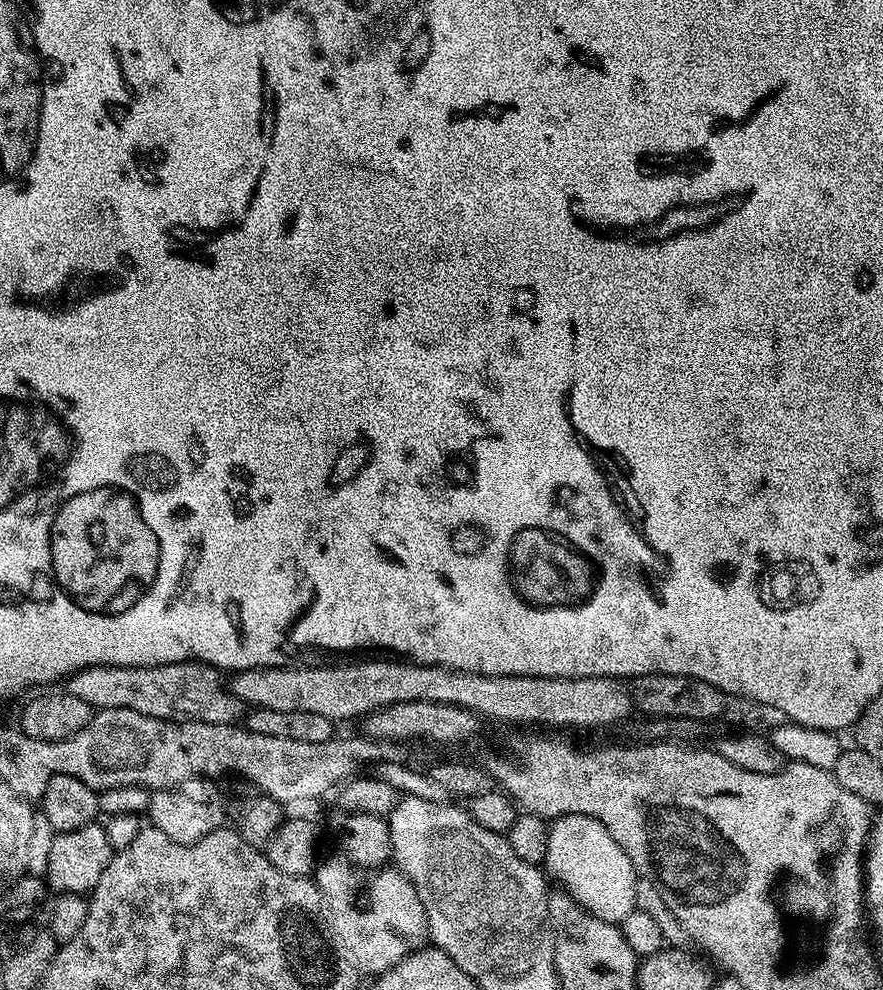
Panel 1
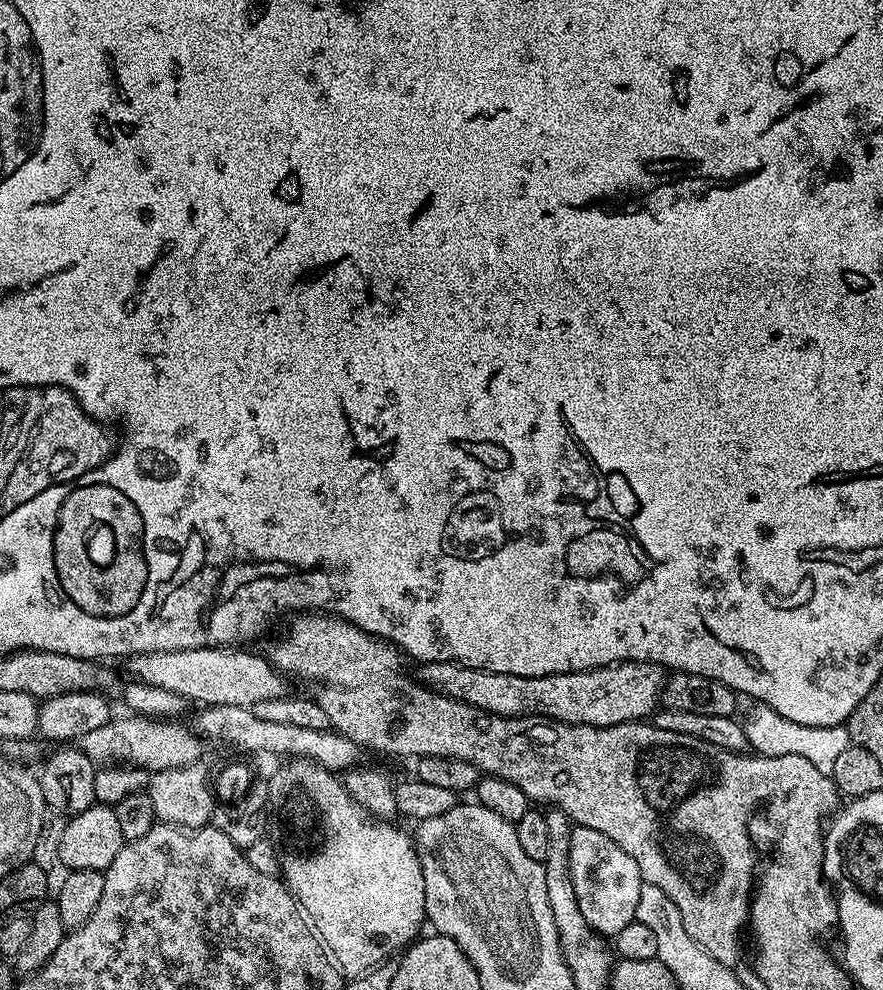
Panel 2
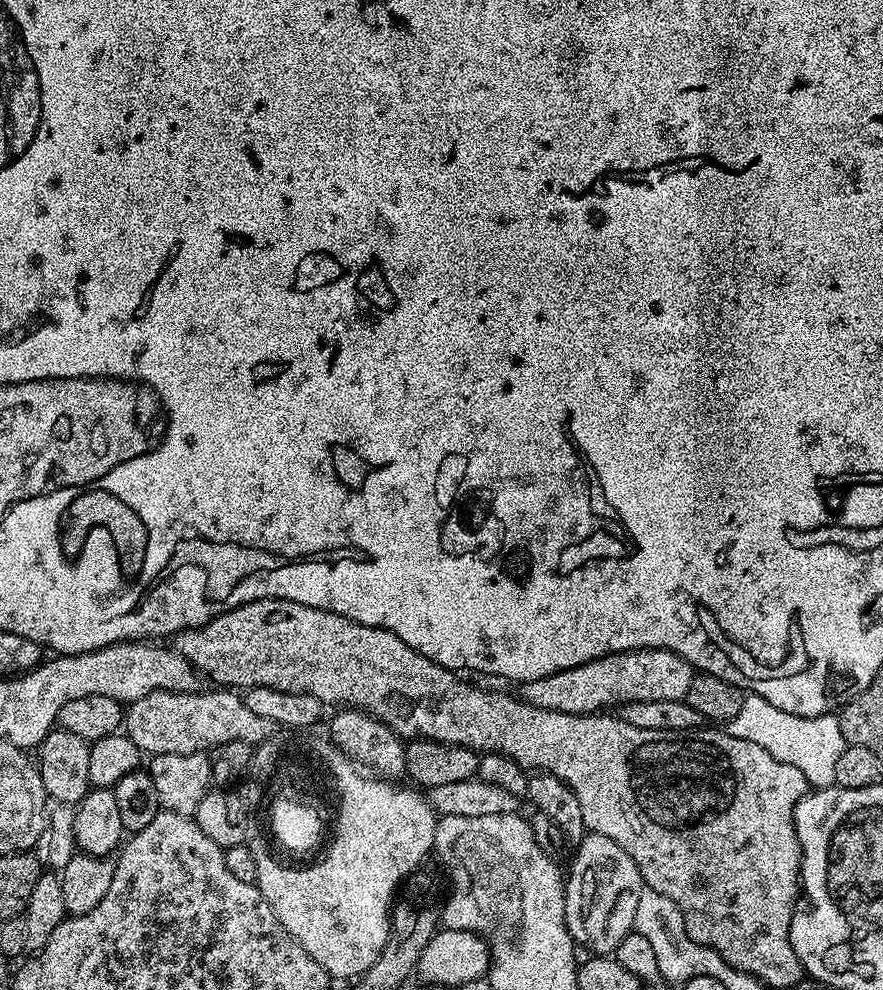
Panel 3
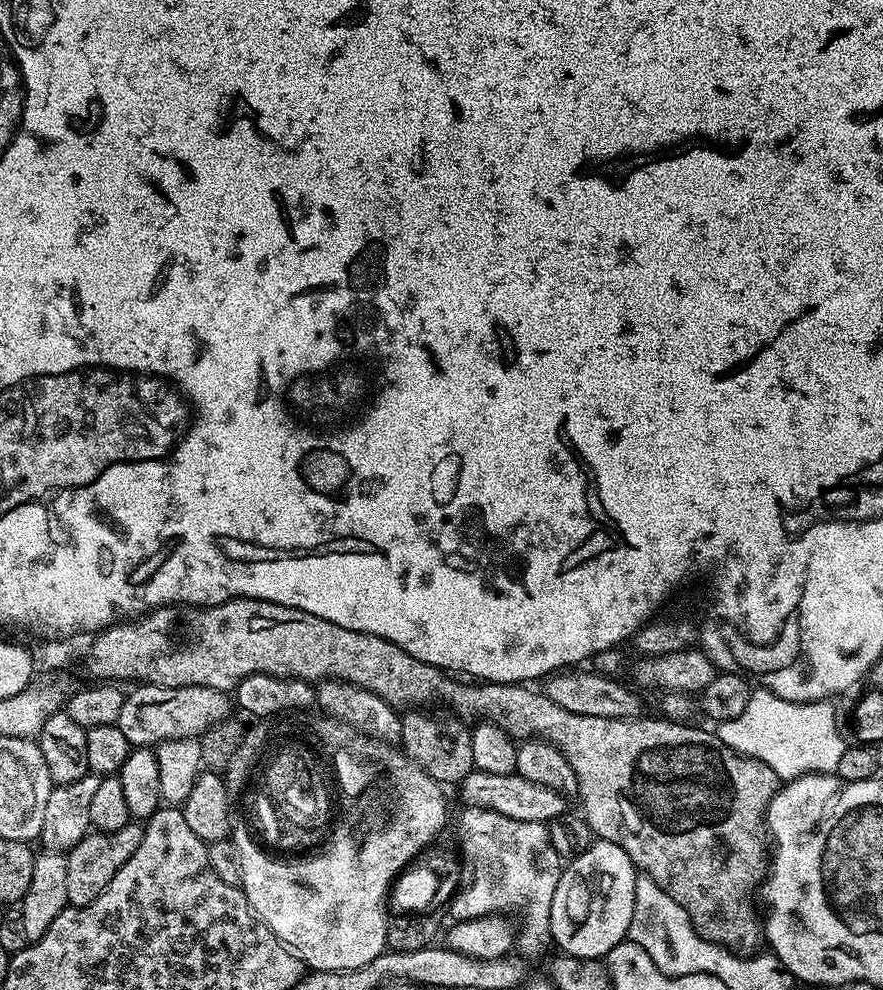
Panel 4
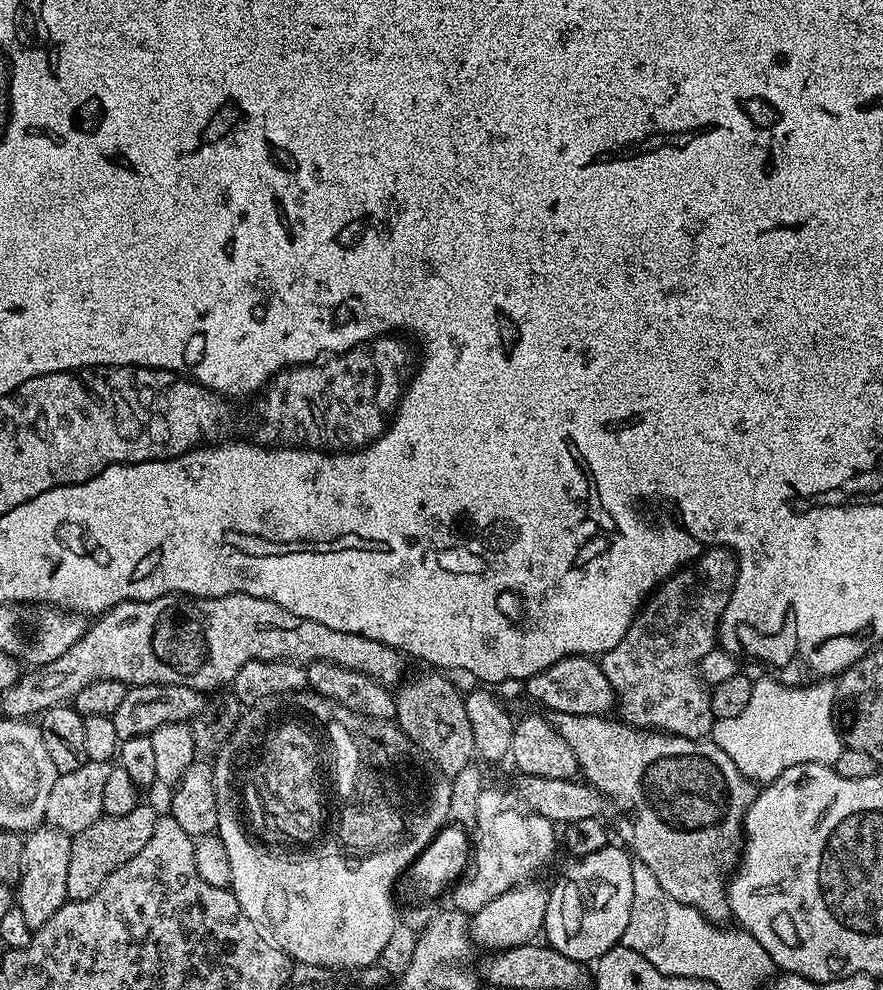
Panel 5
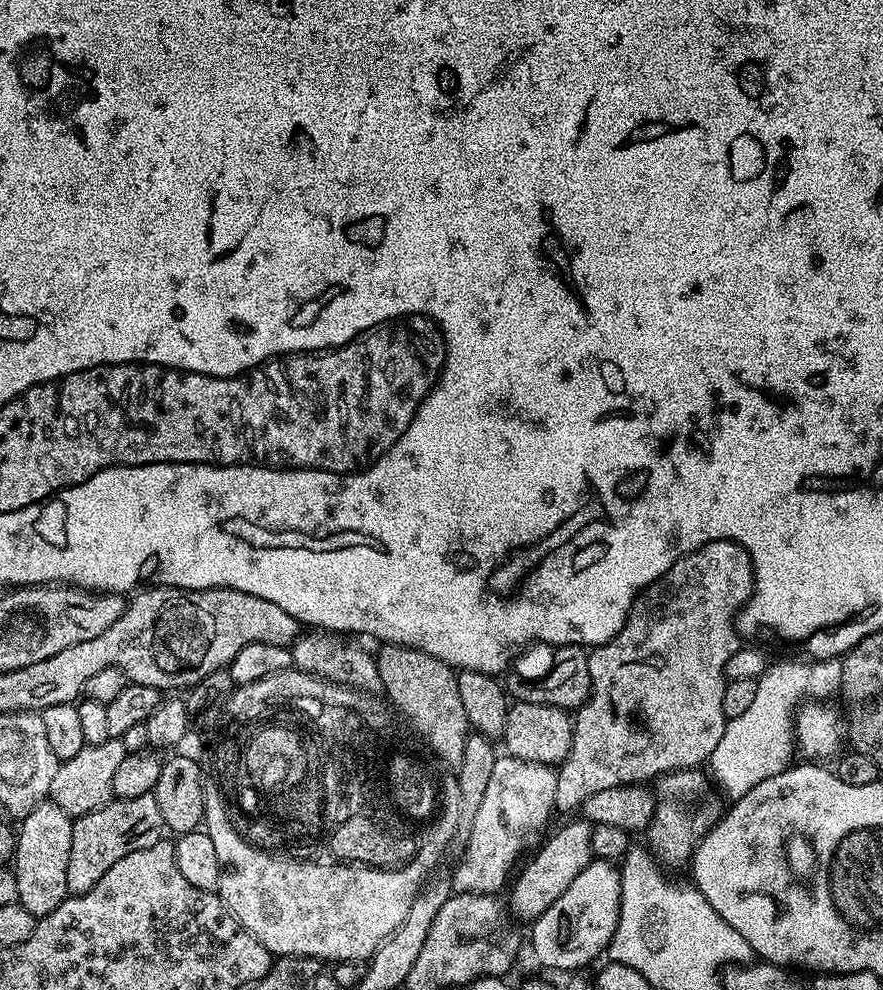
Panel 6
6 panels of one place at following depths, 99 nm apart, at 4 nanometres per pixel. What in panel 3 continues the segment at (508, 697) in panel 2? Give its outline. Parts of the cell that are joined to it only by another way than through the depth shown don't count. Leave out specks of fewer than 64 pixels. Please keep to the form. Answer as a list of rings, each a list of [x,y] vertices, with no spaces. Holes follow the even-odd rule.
[[[634,648],[630,652],[611,652],[609,656],[599,656],[597,660],[555,672],[546,678],[523,681],[518,695],[530,706],[538,706],[542,710],[591,716],[630,702],[683,700],[688,695],[693,675],[692,664],[670,650]]]

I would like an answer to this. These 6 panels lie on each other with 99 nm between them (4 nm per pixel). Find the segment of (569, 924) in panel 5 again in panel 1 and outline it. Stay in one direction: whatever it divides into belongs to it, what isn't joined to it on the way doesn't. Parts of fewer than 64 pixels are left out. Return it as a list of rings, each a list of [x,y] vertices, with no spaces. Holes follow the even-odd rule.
[[[566,814],[551,821],[542,868],[553,881],[556,879],[560,883],[557,885],[563,891],[569,892],[587,912],[598,918],[619,922],[626,914],[637,911],[636,867],[626,858],[626,850],[610,838],[610,830],[606,830],[598,818]]]

